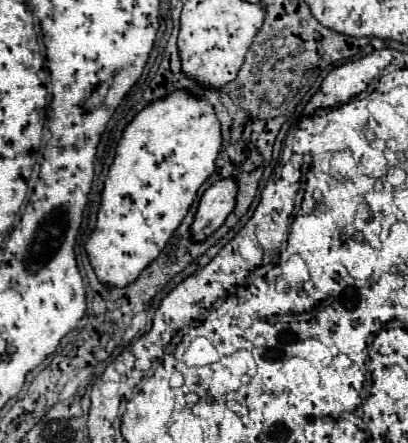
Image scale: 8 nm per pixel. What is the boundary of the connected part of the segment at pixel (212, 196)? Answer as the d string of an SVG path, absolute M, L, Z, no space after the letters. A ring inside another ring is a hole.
M220 179L214 185L210 185L200 197L194 223L190 225L192 241L204 241L208 235L212 235L234 211L234 199L234 179Z

